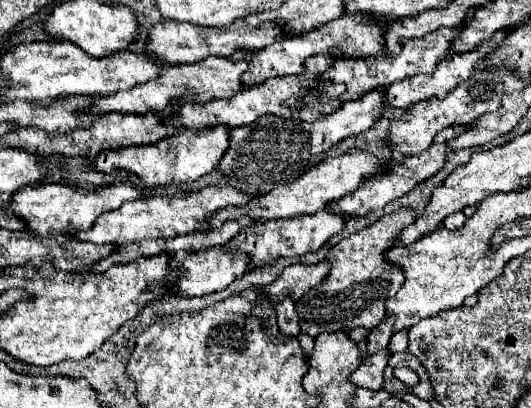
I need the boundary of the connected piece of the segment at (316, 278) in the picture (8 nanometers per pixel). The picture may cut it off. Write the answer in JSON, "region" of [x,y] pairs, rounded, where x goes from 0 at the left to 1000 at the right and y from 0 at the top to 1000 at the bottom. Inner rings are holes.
{"region":[[[614,637],[588,647],[588,652],[550,647],[550,652],[535,657],[531,676],[520,691],[512,691],[508,701],[497,701],[497,706],[501,706],[501,721],[512,740],[531,735],[546,721],[550,721],[554,735],[561,735],[580,711],[606,696],[610,681],[614,681],[614,667],[621,667],[621,642],[614,642]]]}

